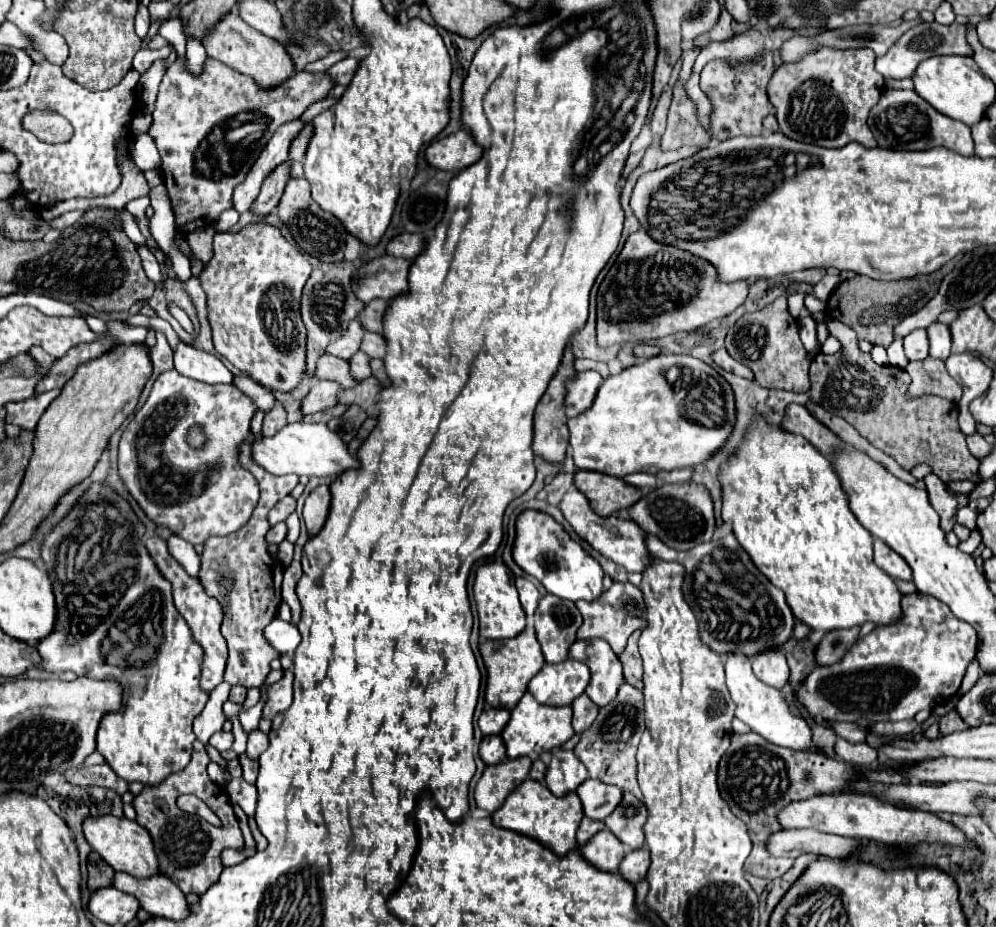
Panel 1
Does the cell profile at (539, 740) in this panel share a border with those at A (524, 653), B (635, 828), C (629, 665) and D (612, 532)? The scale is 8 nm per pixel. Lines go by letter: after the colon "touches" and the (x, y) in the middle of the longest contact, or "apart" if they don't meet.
A: touches (519, 700)
B: apart
C: apart
D: apart

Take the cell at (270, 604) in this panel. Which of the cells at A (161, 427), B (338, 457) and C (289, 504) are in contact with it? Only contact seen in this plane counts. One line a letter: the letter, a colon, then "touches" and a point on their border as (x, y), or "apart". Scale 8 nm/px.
A: touches (256, 504)
B: touches (268, 470)
C: touches (271, 509)

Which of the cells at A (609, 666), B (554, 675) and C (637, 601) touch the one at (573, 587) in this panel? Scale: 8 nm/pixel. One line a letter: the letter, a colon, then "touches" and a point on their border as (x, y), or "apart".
A: apart
B: apart
C: touches (589, 601)

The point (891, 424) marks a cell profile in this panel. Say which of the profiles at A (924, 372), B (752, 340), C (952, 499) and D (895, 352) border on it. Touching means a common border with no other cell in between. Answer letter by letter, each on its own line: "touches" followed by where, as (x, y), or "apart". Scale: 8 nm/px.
A: touches (924, 394)
B: touches (808, 377)
C: touches (939, 478)
D: touches (897, 366)

